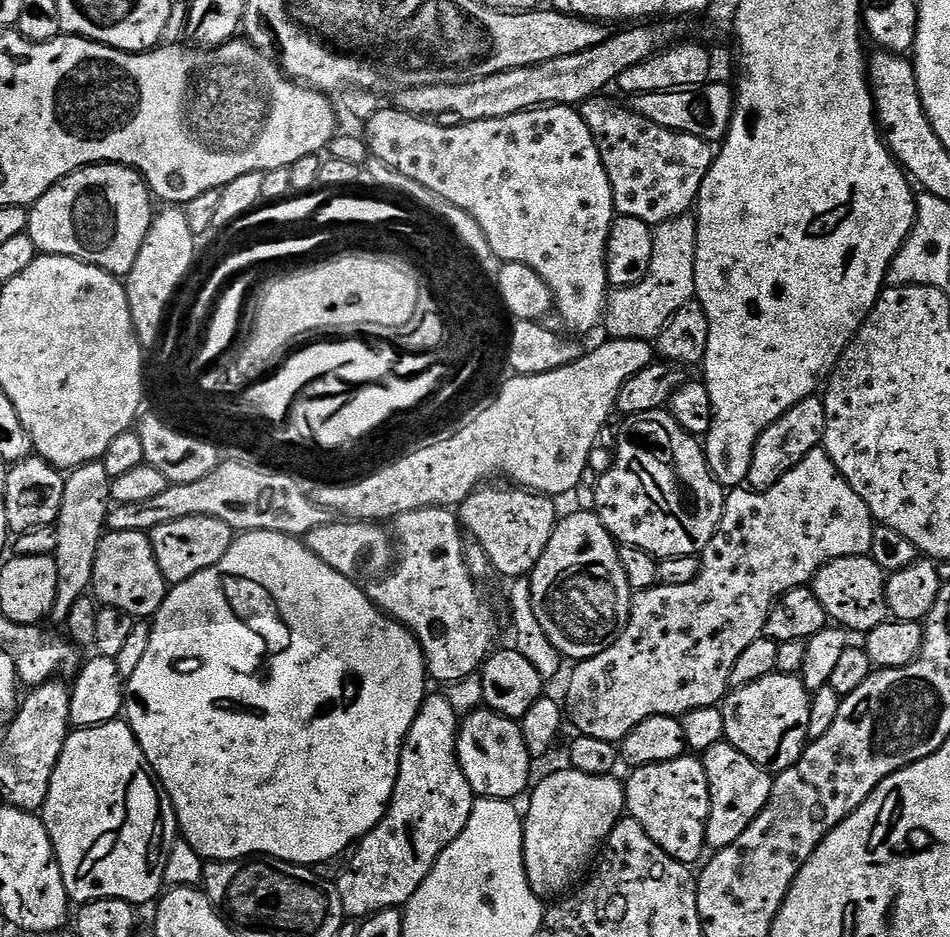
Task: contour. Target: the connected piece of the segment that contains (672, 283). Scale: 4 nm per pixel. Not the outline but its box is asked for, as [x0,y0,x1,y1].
[603,214,696,340]

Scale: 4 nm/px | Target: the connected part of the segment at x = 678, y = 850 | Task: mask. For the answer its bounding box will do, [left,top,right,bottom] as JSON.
[624,754,710,865]

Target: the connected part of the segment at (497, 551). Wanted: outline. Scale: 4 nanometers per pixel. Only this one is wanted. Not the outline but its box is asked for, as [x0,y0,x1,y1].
[458,486,558,578]

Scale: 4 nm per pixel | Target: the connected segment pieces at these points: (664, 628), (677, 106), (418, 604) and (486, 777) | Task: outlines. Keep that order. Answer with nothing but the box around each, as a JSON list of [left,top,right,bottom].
[[562,447,874,742],[631,82,734,142],[371,508,493,686],[456,710,534,801]]

